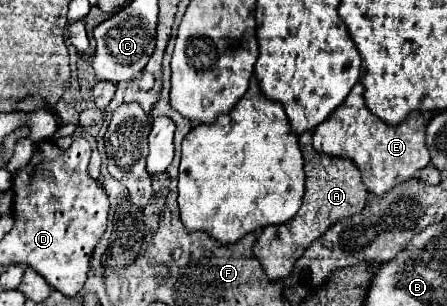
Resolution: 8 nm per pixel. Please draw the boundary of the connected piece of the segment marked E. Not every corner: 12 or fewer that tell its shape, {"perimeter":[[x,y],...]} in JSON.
{"perimeter":[[358,83],[314,129],[382,197],[430,163],[426,121],[386,125]]}

